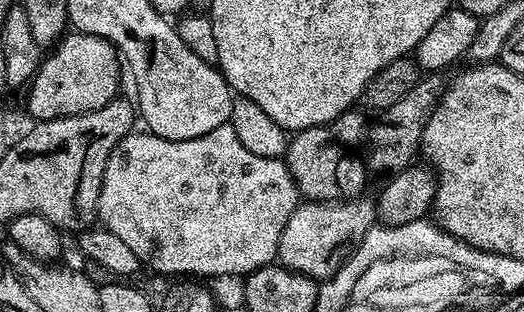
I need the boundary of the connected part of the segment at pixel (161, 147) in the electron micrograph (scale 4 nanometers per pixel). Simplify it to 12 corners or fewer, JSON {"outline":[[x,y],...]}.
{"outline":[[230,123],[108,149],[97,214],[146,269],[274,263],[299,193]]}

